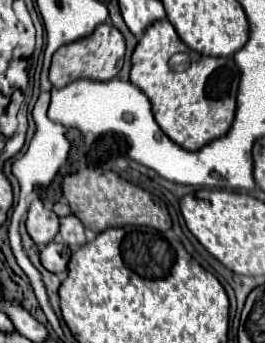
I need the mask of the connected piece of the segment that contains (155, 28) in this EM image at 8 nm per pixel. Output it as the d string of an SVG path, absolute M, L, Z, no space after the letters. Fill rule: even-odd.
M160 20L154 22L146 28L144 36L140 38L138 46L134 48L132 54L132 70L130 70L130 82L134 86L138 86L152 102L152 112L154 118L158 122L158 126L162 128L162 132L176 142L178 146L182 146L184 150L200 150L202 146L206 146L208 142L224 136L234 120L234 112L236 112L236 92L238 92L238 82L240 82L240 70L236 66L236 62L232 58L212 58L212 56L200 56L192 50L188 50L188 46L184 46L184 42L178 38L176 30L172 28L170 22ZM176 52L188 52L192 58L192 66L186 72L174 72L168 66L168 58Z

